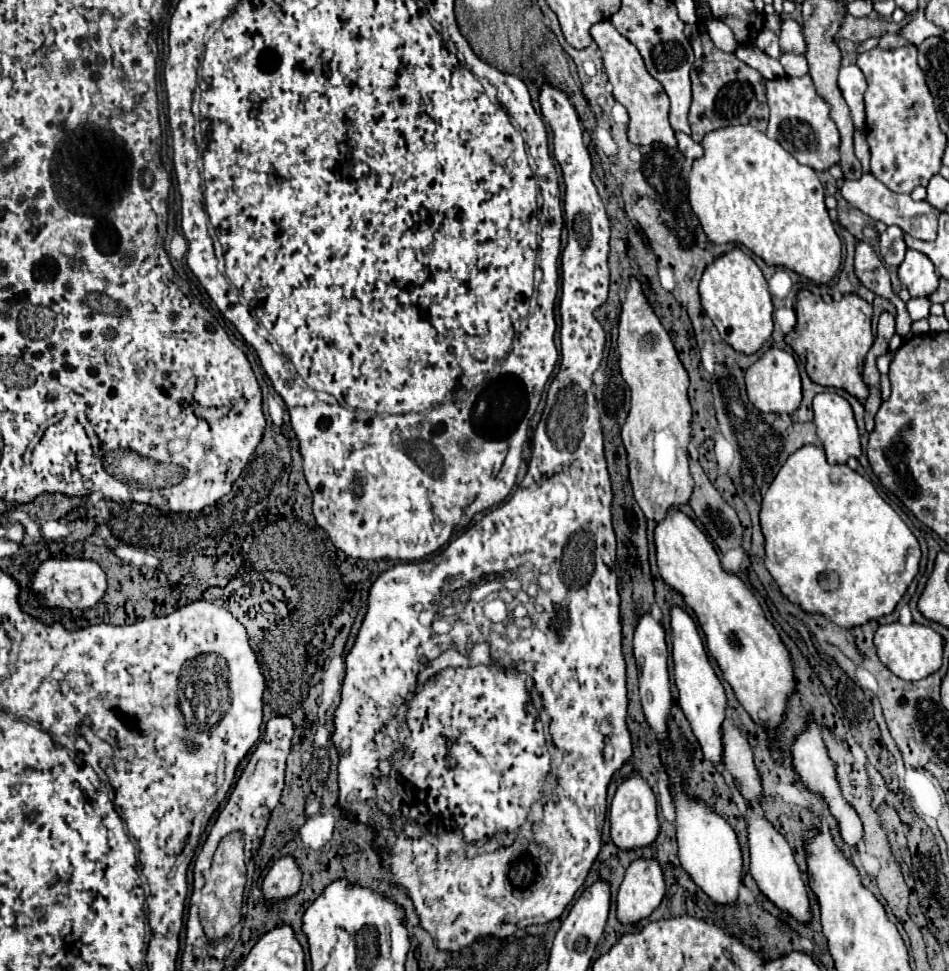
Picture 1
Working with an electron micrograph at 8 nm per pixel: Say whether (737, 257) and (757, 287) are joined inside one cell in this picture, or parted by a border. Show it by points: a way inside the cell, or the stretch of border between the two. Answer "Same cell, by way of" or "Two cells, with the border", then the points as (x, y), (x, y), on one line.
Same cell, by way of (748, 277), (757, 284)

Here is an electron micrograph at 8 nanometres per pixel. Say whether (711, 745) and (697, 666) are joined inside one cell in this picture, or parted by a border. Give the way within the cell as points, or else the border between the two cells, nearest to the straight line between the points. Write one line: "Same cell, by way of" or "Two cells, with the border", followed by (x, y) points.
Same cell, by way of (706, 706)

